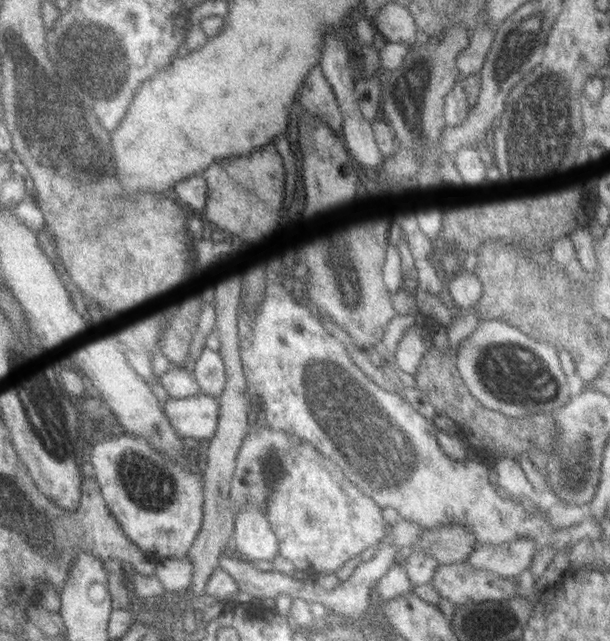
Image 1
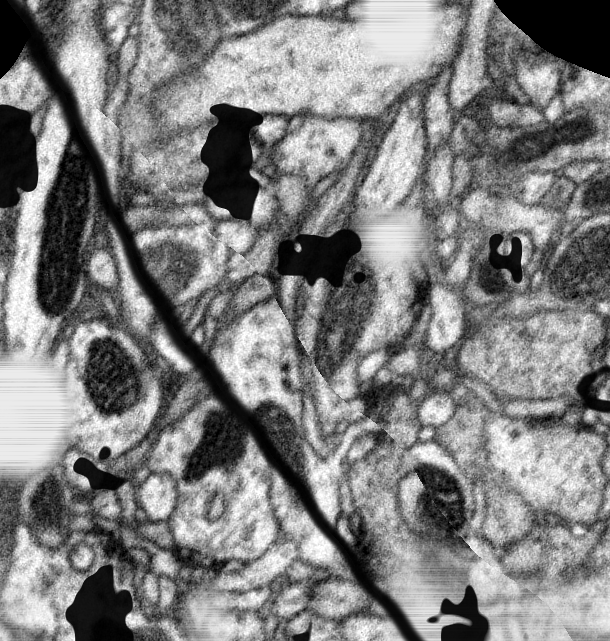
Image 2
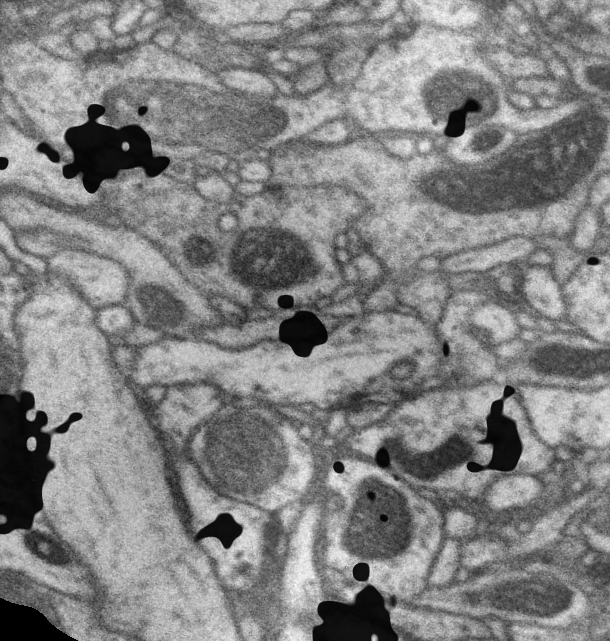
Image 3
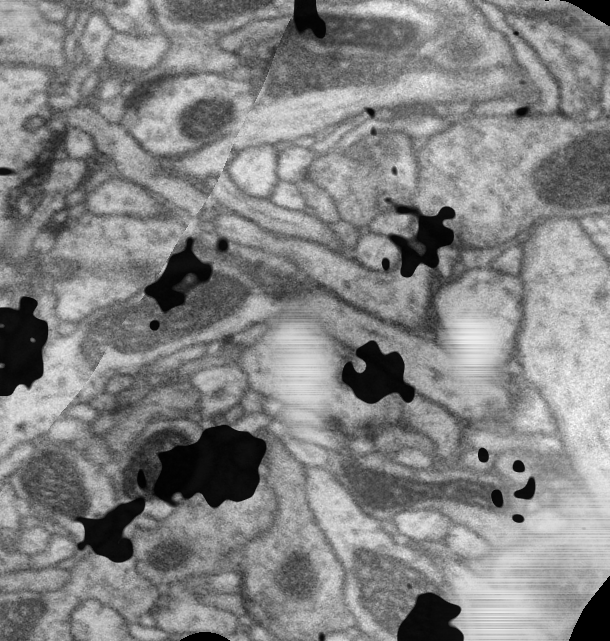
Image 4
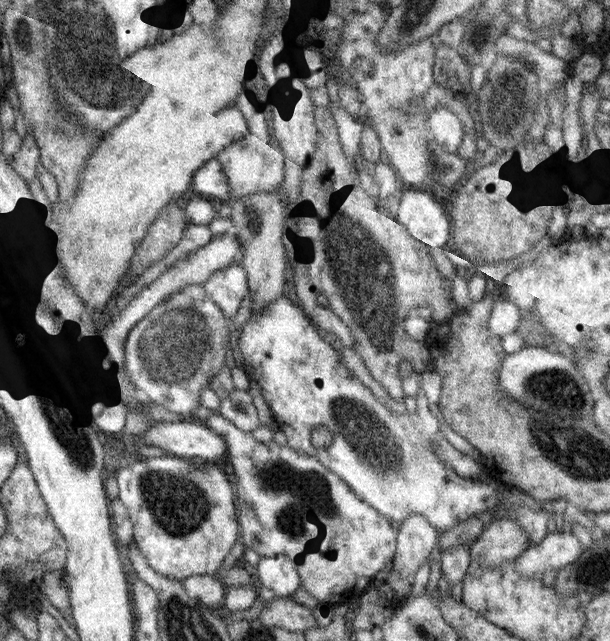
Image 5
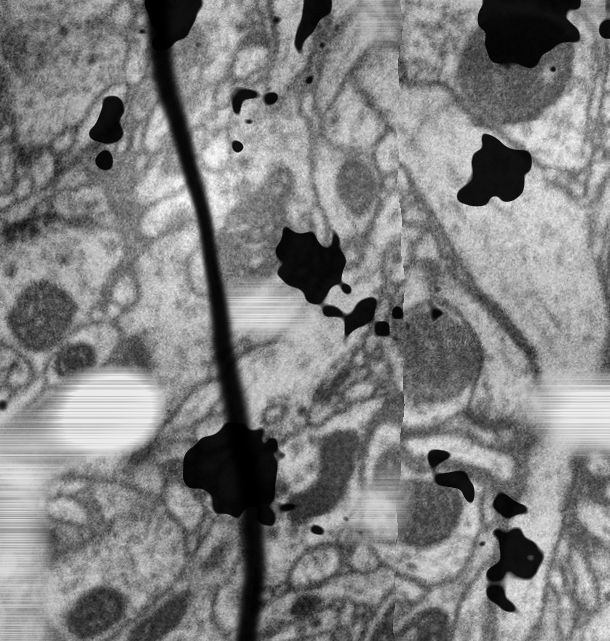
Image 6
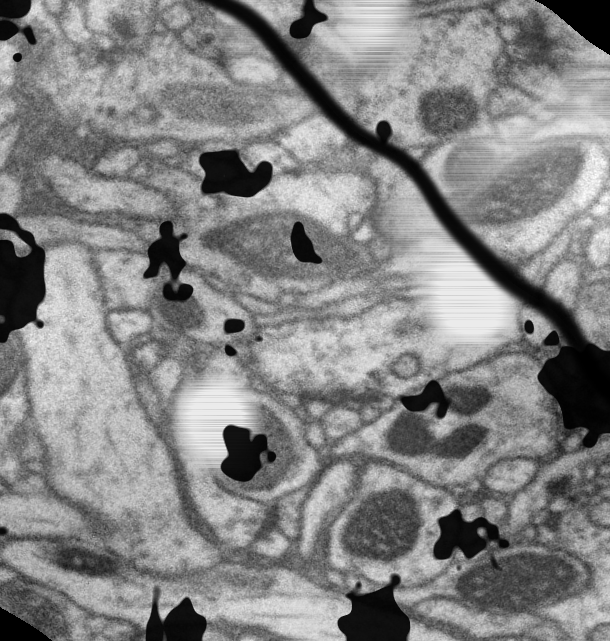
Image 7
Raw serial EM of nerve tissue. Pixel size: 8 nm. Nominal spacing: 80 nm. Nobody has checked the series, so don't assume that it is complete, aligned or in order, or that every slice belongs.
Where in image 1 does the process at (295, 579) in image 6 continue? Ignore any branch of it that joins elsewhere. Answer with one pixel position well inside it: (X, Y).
(256, 540)

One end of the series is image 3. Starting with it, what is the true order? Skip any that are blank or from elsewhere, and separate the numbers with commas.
3, 6, 7, 5, 2, 1, 4

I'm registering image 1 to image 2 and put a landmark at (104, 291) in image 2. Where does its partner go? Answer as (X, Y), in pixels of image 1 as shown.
(94, 405)

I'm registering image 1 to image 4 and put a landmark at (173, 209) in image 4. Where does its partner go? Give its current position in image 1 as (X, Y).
(240, 469)

